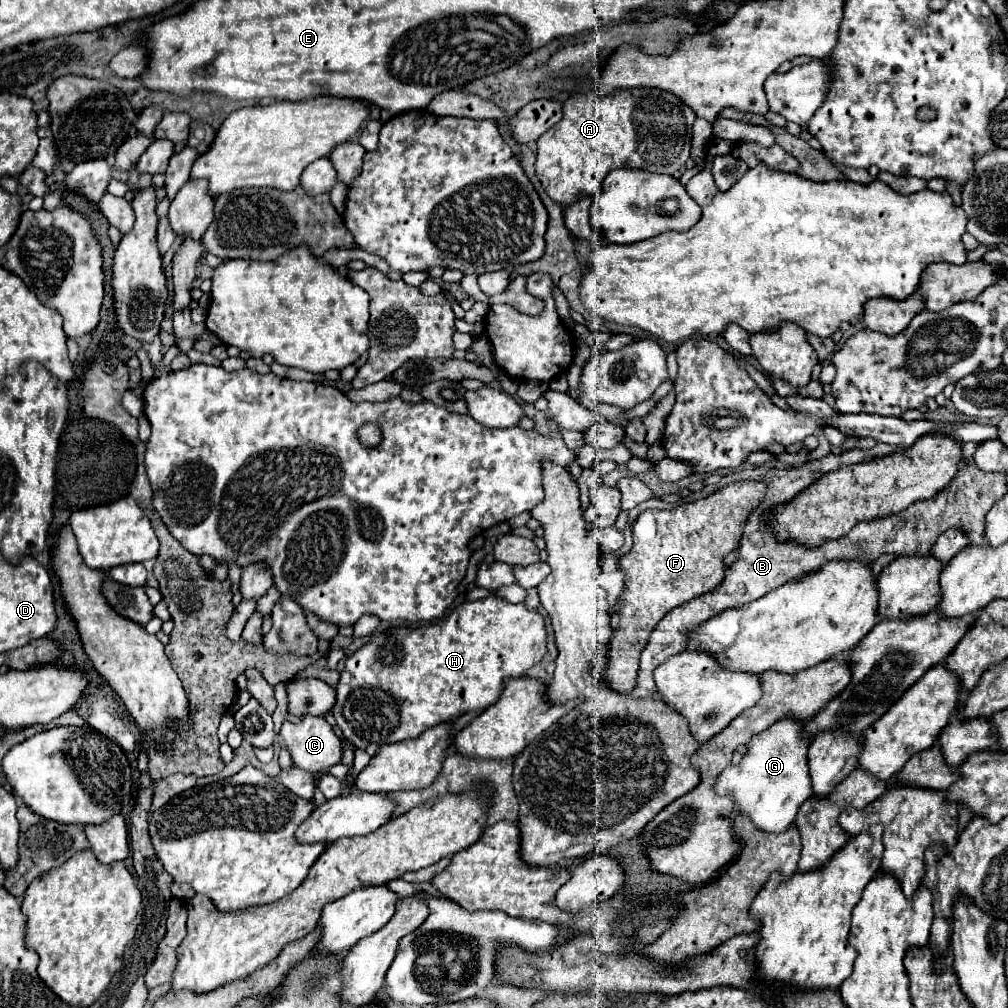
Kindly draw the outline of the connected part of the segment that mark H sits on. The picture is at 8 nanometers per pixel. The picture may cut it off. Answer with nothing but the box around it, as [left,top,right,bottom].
[333,596,547,756]

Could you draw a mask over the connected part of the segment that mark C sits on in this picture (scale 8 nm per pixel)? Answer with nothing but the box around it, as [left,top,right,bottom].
[279,716,341,772]

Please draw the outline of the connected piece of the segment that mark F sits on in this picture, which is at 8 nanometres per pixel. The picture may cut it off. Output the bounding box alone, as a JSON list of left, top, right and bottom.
[603,482,765,694]

